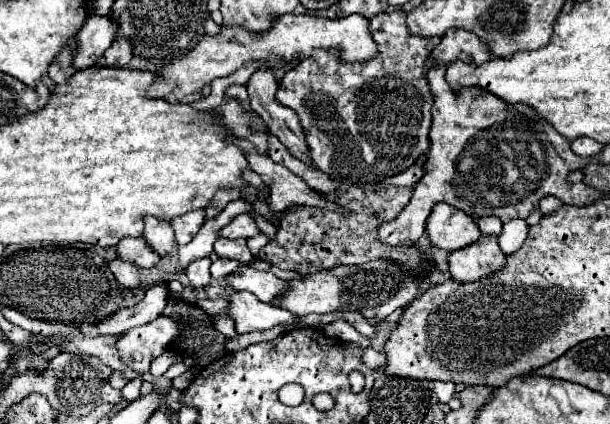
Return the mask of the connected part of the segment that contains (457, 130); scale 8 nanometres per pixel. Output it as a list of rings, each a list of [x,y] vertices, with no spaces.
[[[450,29],[450,31],[446,31],[446,35],[440,39],[440,43],[434,47],[434,51],[432,51],[430,57],[432,57],[432,61],[434,61],[434,67],[430,67],[430,71],[428,71],[428,83],[430,83],[430,91],[432,91],[432,95],[434,95],[434,105],[432,105],[430,149],[428,149],[428,159],[426,159],[426,163],[424,163],[424,177],[416,183],[414,195],[412,195],[410,203],[396,215],[396,219],[390,219],[390,221],[378,225],[378,241],[380,241],[380,243],[392,245],[392,247],[410,247],[410,245],[414,245],[414,243],[424,235],[424,231],[426,231],[426,219],[428,219],[432,207],[434,207],[436,203],[440,203],[440,201],[444,201],[444,203],[448,203],[448,205],[452,205],[452,207],[456,207],[456,209],[460,209],[460,211],[472,215],[474,219],[480,219],[480,217],[498,217],[502,223],[506,223],[506,221],[510,221],[510,219],[516,219],[516,217],[526,219],[532,211],[538,209],[538,201],[540,201],[542,197],[546,197],[546,195],[554,195],[554,197],[562,199],[562,201],[568,203],[568,205],[586,205],[586,203],[590,201],[592,189],[590,189],[586,183],[568,185],[566,179],[568,179],[568,173],[570,173],[570,171],[574,171],[574,169],[584,169],[588,163],[592,163],[592,159],[590,159],[590,157],[586,159],[586,157],[576,155],[576,153],[570,149],[570,141],[568,141],[566,137],[558,135],[558,131],[554,131],[554,127],[550,127],[550,123],[546,123],[546,119],[538,117],[534,109],[526,107],[524,103],[510,105],[510,103],[506,103],[506,101],[502,101],[502,99],[498,99],[498,97],[494,97],[492,93],[488,93],[486,89],[480,89],[480,87],[464,87],[464,89],[458,89],[458,91],[452,91],[452,87],[448,87],[448,83],[446,83],[446,67],[450,67],[450,63],[464,61],[464,63],[470,63],[470,65],[482,65],[482,63],[488,63],[488,61],[492,59],[490,51],[480,43],[478,37],[474,37],[474,35],[472,35],[470,31],[466,31],[466,29]]]

